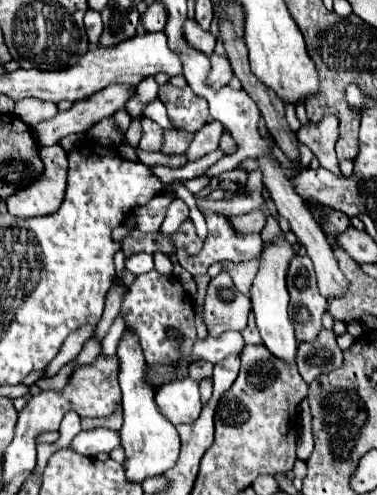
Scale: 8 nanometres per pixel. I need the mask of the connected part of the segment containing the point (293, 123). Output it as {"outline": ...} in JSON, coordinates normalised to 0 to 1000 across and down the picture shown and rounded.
{"outline":[[[753,206],[753,220],[756,238],[767,259],[785,269],[798,257],[798,251],[785,234],[782,212],[772,210],[769,206]]]}

